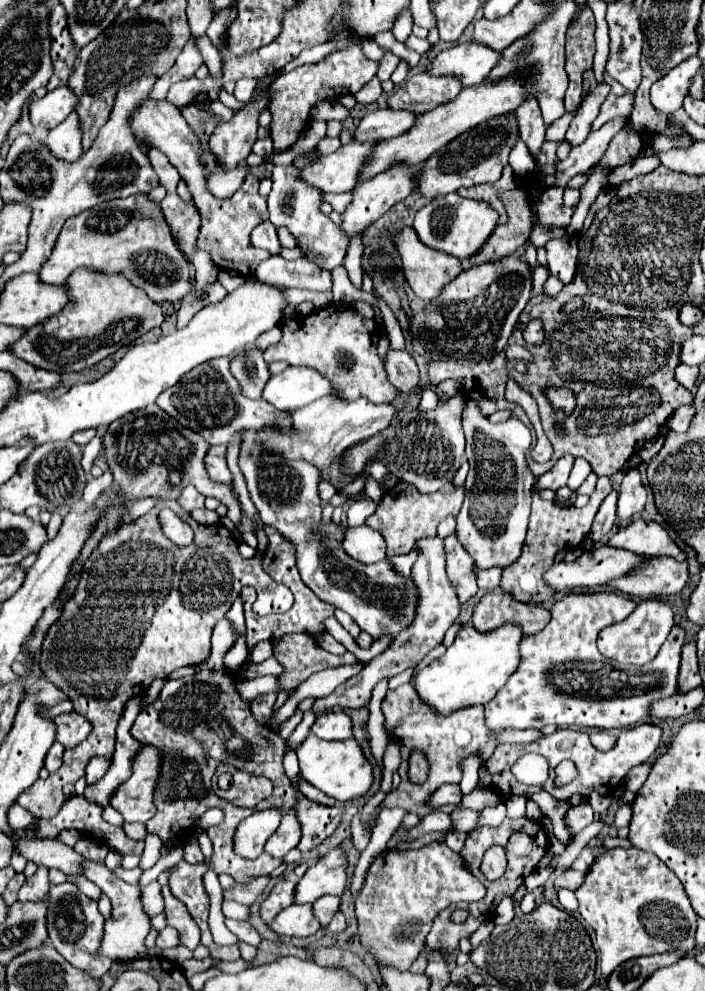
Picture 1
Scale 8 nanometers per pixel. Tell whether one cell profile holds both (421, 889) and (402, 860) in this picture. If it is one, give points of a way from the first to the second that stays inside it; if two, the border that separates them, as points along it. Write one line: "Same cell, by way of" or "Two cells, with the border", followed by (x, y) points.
Same cell, by way of (407, 880)

